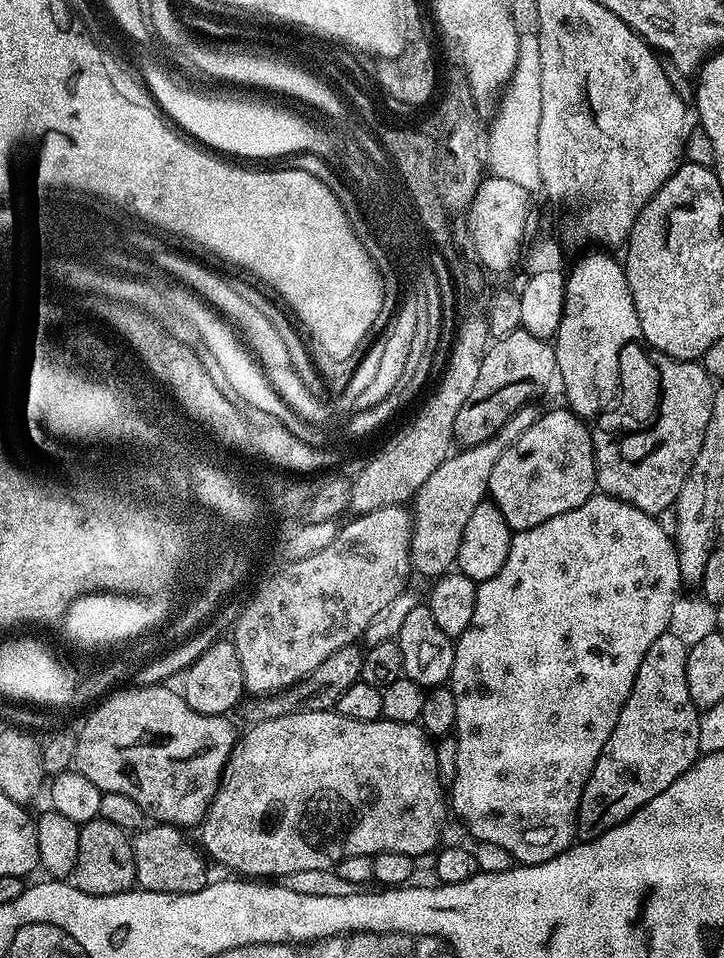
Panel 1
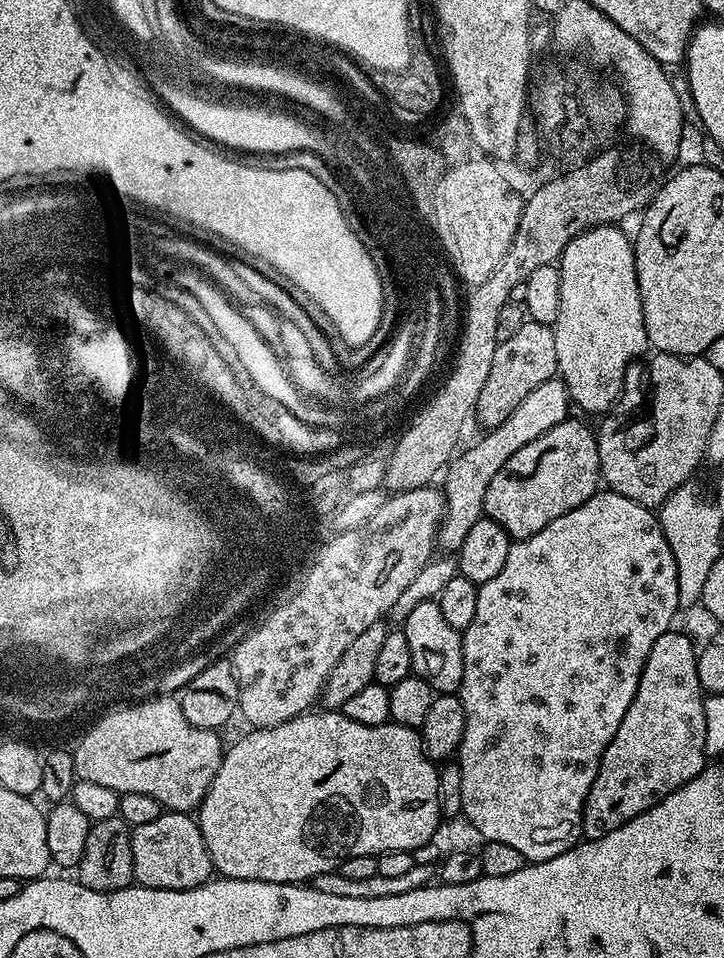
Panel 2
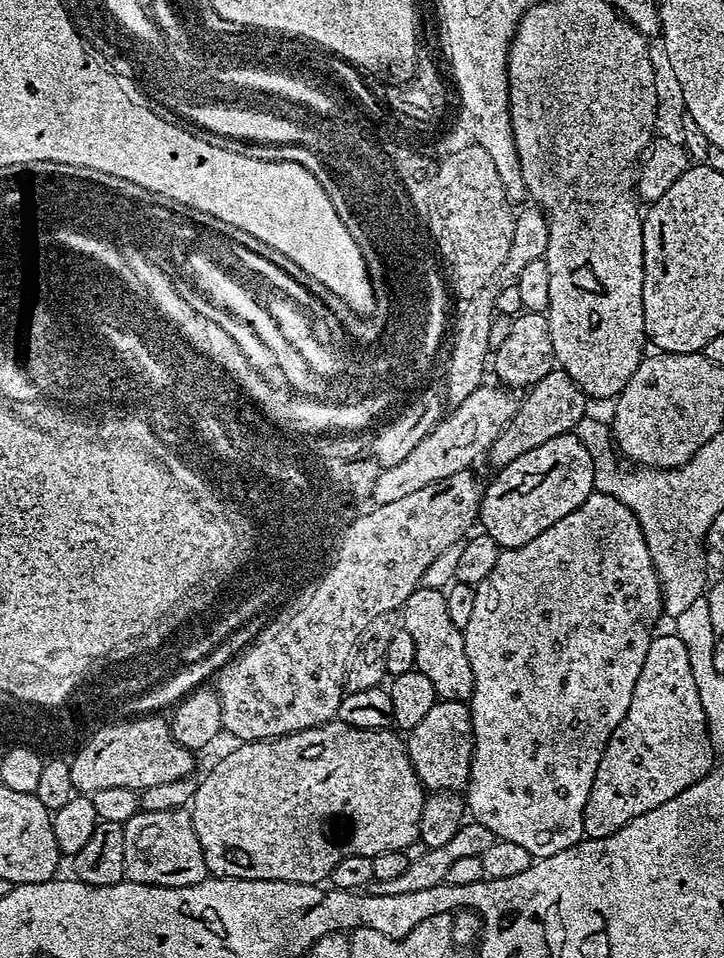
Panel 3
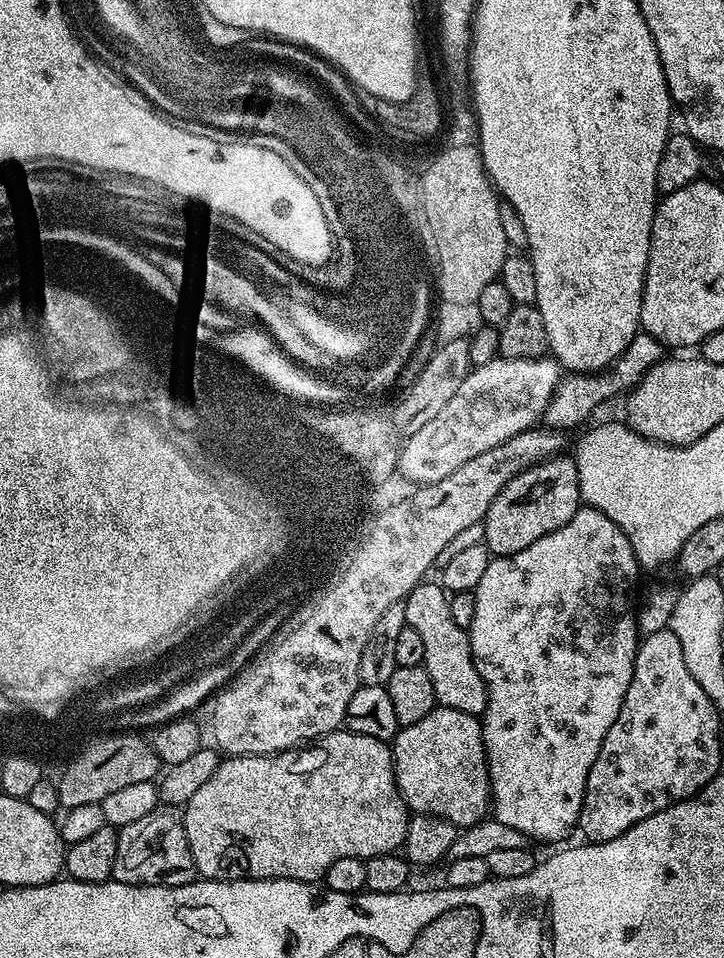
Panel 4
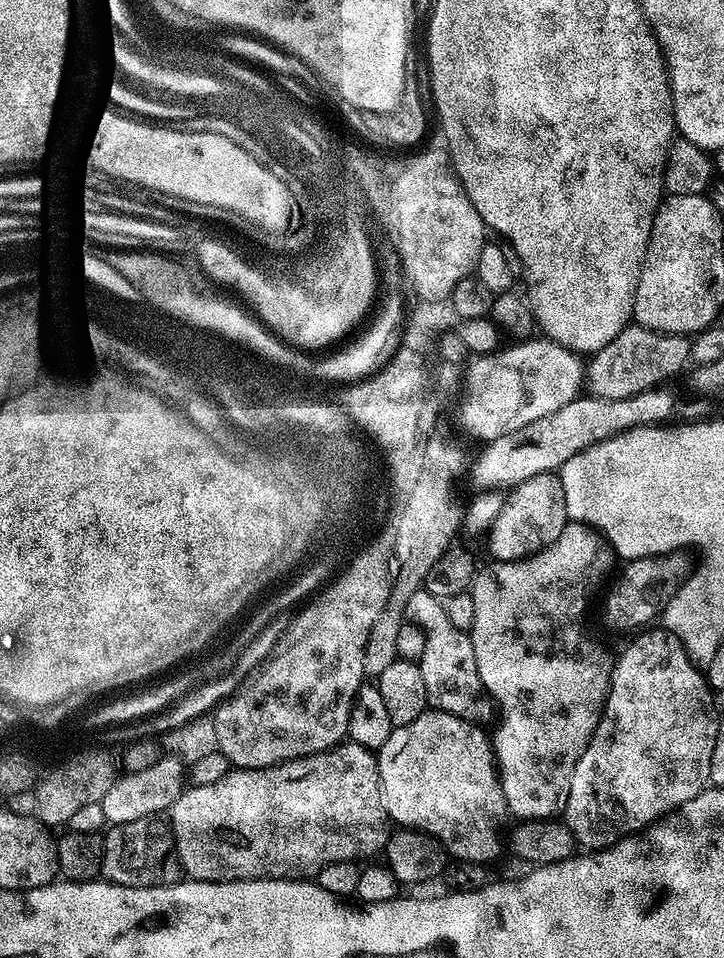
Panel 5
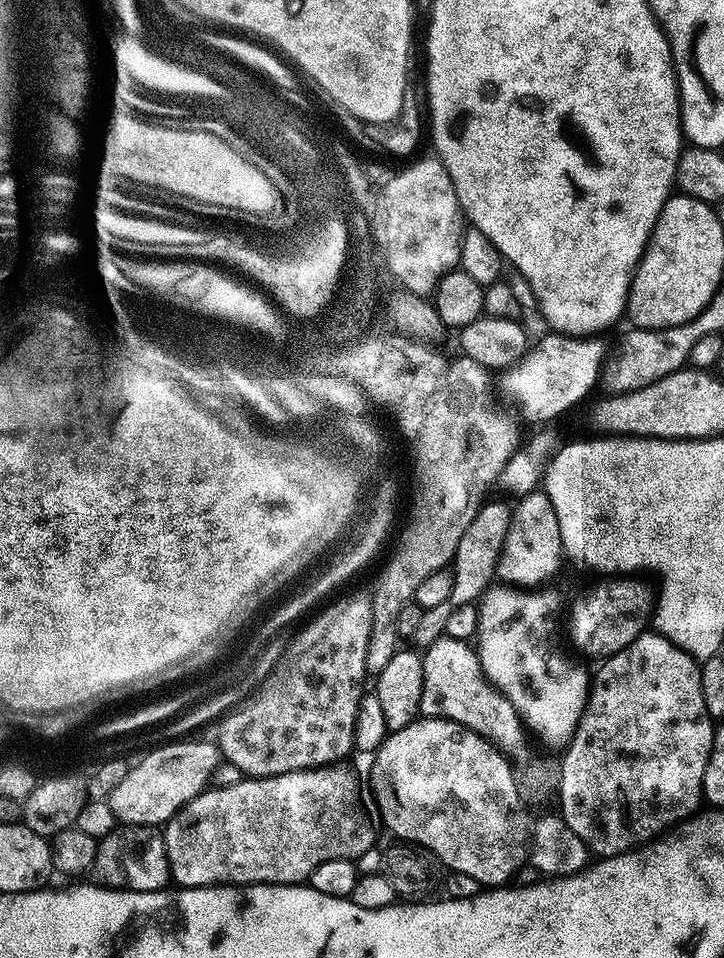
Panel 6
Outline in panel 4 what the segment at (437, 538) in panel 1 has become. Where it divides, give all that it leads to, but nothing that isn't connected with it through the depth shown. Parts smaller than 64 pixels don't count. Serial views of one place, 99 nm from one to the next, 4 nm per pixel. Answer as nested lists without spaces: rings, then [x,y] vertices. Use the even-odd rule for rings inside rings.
[[[643,330],[637,332],[628,349],[603,372],[573,372],[565,375],[546,406],[542,417],[543,423],[557,430],[569,430],[568,428],[574,428],[578,424],[587,425],[593,419],[591,416],[595,408],[602,407],[611,396],[616,396],[619,392],[621,394],[631,392],[636,387],[636,383],[651,368],[665,359],[665,356],[665,345],[655,340],[649,332]]]

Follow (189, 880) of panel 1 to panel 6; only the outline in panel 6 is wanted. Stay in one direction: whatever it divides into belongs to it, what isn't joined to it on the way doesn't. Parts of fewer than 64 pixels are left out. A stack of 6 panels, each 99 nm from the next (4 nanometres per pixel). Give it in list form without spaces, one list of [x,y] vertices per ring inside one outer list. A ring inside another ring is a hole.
[[[124,826],[113,830],[97,843],[94,876],[105,888],[124,888],[127,885],[134,892],[167,889],[170,884],[170,869],[163,831],[156,826]]]

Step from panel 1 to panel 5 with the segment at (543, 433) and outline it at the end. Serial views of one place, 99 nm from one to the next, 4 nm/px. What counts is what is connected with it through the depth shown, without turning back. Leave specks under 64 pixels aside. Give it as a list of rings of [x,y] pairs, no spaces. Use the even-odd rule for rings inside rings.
[[[556,472],[538,474],[526,482],[515,485],[507,493],[504,505],[498,518],[494,519],[490,532],[487,533],[488,552],[493,561],[522,560],[533,556],[550,546],[562,534],[562,530],[570,523],[566,510],[566,494],[562,482]]]

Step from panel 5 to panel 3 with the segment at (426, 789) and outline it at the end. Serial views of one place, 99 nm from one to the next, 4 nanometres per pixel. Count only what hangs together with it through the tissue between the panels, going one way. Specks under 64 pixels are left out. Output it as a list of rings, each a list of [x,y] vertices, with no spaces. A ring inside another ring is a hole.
[[[437,699],[429,712],[407,733],[408,757],[428,792],[460,792],[468,787],[472,765],[472,709],[462,700]]]

